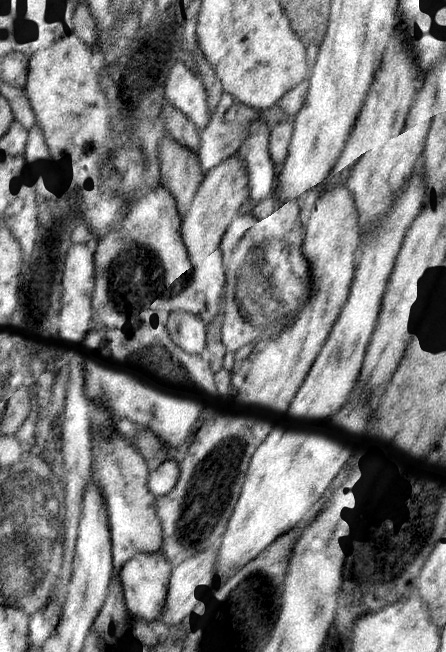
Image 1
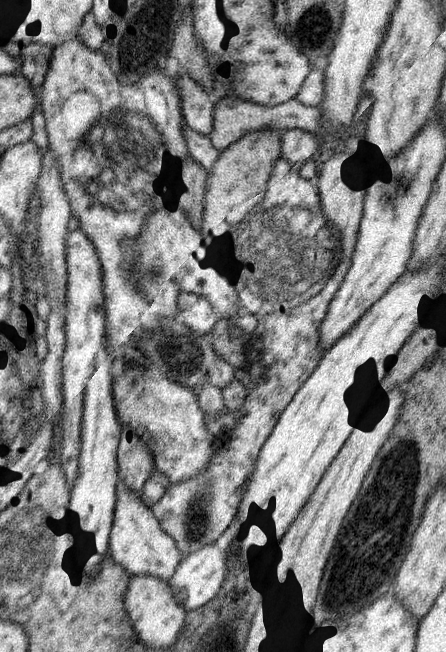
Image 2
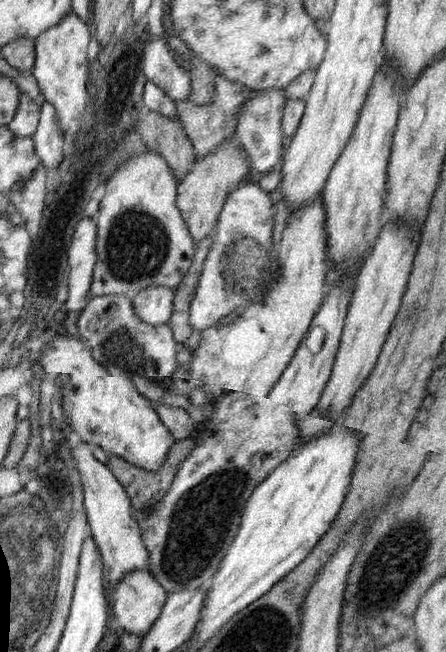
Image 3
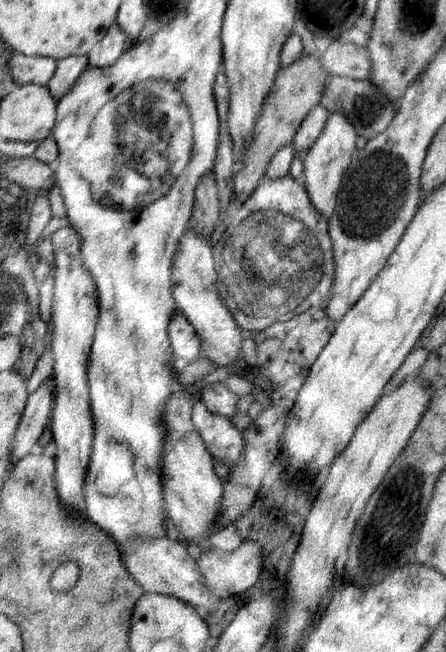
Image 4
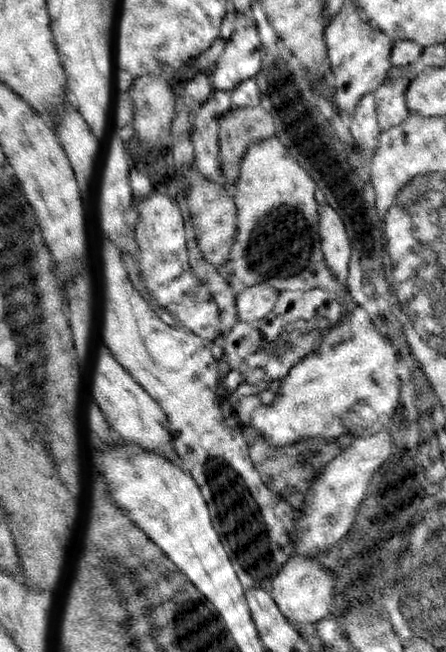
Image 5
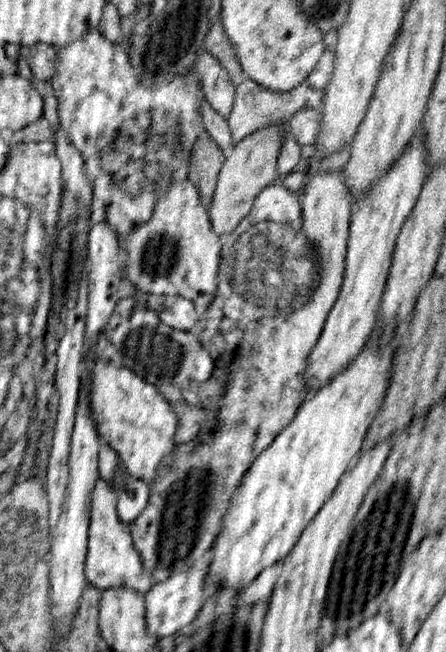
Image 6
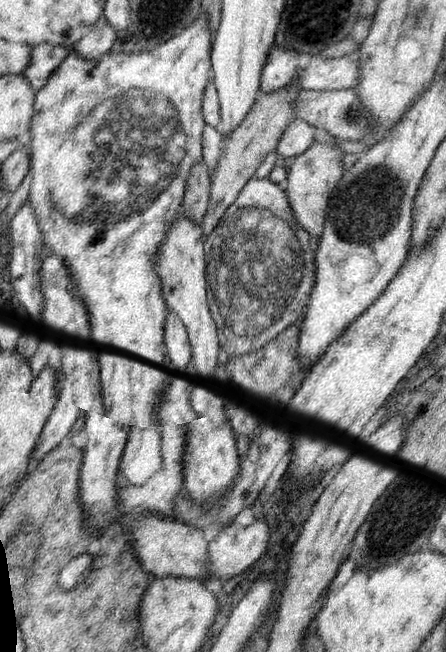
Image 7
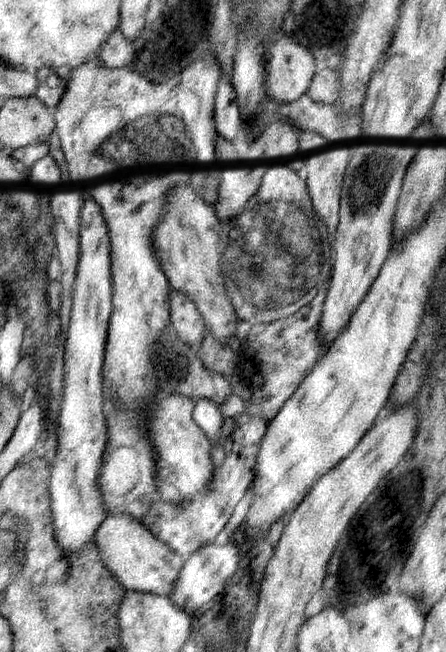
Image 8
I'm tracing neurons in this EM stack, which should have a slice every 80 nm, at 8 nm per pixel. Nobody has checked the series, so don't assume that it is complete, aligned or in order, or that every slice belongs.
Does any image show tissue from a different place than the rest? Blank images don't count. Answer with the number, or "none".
none

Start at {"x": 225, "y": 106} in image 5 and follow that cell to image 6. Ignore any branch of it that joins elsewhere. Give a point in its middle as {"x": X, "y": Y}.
{"x": 254, "y": 108}

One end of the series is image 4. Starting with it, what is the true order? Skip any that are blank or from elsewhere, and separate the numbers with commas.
4, 7, 8, 2, 6, 1, 3, 5

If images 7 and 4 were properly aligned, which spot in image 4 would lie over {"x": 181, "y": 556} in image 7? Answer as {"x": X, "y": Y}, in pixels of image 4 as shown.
{"x": 165, "y": 571}

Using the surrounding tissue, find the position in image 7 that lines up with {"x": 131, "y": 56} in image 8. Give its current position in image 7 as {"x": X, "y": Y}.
{"x": 111, "y": 36}

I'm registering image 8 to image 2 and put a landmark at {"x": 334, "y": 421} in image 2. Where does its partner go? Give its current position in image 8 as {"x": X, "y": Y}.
{"x": 329, "y": 439}

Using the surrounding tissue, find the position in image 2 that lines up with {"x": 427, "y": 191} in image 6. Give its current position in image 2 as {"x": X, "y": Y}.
{"x": 440, "y": 185}

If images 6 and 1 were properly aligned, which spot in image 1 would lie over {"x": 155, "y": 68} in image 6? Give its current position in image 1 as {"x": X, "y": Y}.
{"x": 132, "y": 81}

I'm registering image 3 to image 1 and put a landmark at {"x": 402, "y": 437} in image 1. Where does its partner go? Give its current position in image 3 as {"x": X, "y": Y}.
{"x": 376, "y": 427}

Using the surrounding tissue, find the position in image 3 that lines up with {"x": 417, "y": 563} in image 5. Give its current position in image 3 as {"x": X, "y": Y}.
{"x": 39, "y": 567}

